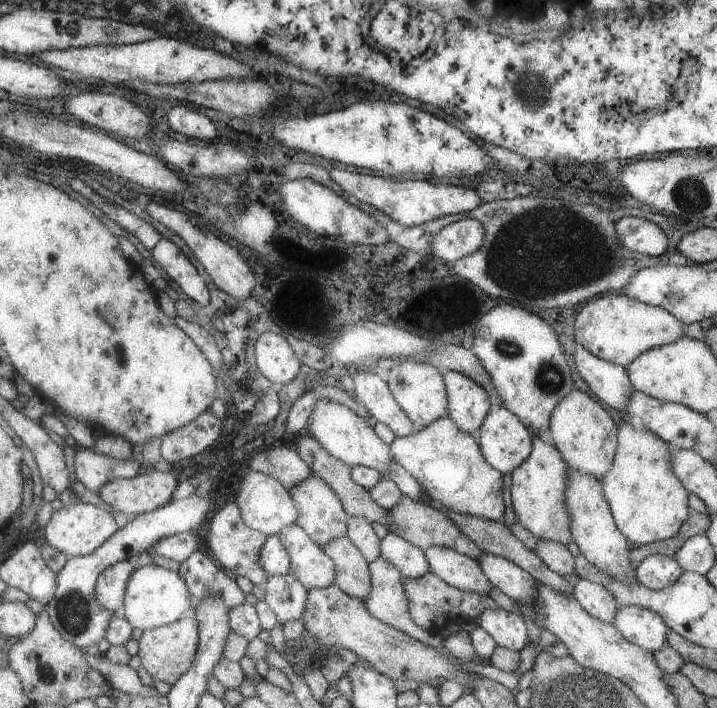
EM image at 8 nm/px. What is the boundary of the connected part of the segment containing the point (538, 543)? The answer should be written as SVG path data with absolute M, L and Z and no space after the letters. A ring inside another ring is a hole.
M539 538L535 540L532 551L555 574L562 577L574 576L574 579L576 579L575 568L573 568L574 557L567 551L566 545Z

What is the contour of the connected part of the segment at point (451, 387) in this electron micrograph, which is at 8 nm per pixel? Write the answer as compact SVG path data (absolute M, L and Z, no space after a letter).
M459 371L446 372L444 377L448 386L450 417L461 430L476 435L490 409L487 392L480 383Z

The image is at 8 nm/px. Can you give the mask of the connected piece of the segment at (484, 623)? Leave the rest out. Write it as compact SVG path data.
M485 608L476 626L483 628L495 642L496 646L520 652L528 644L527 624L518 613L502 608Z

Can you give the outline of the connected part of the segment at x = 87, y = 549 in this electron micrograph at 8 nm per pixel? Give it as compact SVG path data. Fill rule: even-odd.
M79 502L76 505L62 507L53 512L50 521L45 526L44 536L48 544L71 557L85 556L104 545L121 527L122 523L114 512L99 508L94 504Z

